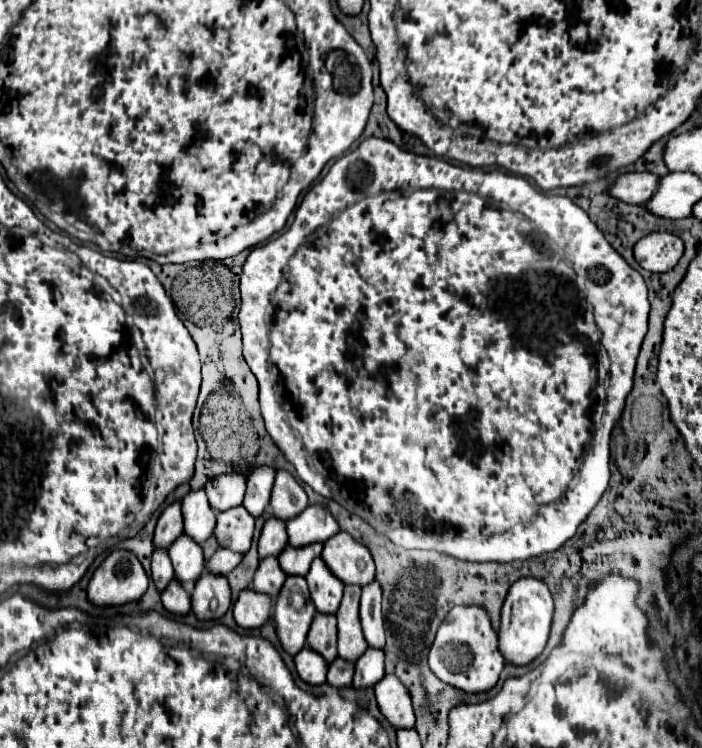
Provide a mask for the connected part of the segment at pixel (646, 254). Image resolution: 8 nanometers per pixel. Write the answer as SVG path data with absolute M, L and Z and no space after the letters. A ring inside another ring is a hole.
M666 231L648 233L634 245L636 261L640 263L642 269L652 273L670 271L682 257L682 253L684 253L682 239Z

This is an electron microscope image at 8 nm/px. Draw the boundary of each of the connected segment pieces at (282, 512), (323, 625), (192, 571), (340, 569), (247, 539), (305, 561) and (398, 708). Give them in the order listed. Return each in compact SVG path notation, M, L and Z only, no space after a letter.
M284 469L276 471L276 483L272 489L272 513L278 519L292 519L308 507L308 497L296 477Z
M314 615L312 627L308 631L308 647L312 647L314 651L318 651L320 655L324 655L324 659L328 663L332 663L336 659L336 617L334 615Z
M180 535L176 543L168 549L174 575L182 583L194 583L204 573L204 553L202 547L188 535Z
M340 531L328 543L324 543L322 559L328 569L346 585L368 585L374 579L374 559L362 543L356 543L352 535Z
M244 505L234 507L232 511L218 513L218 523L214 535L218 537L220 547L228 547L238 553L246 553L252 543L254 517L244 511Z
M312 543L308 547L286 545L286 549L278 555L278 563L286 571L286 575L306 575L312 559L318 557L320 551L322 551L320 543Z
M388 673L374 685L376 701L382 715L396 727L414 727L414 711L412 711L412 695L408 695L408 687L396 679L396 675Z

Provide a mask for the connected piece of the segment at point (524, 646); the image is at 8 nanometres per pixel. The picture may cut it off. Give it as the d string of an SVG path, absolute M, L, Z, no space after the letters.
M524 577L510 587L502 607L502 627L498 633L498 639L500 639L498 647L508 663L526 665L544 651L548 633L550 633L552 613L554 613L552 593L544 581L534 577Z

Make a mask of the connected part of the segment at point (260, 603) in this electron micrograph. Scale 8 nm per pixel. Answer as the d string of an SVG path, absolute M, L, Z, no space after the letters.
M244 589L234 605L234 619L244 629L254 629L266 623L272 609L272 599L268 595L260 595L258 591Z

